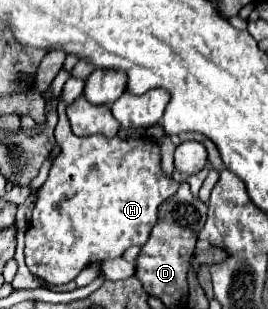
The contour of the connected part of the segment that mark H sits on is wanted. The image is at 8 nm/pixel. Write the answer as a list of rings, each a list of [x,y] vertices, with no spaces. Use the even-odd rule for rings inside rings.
[[[62,95],[58,97],[58,123],[54,135],[60,143],[60,153],[56,155],[46,183],[38,189],[38,201],[34,205],[32,221],[26,231],[24,257],[28,269],[52,285],[62,285],[72,281],[88,265],[100,263],[104,259],[122,257],[132,245],[144,245],[148,235],[158,221],[158,207],[164,199],[178,191],[178,183],[160,167],[160,147],[150,137],[140,139],[120,139],[118,135],[108,139],[104,135],[76,137],[70,131],[66,106]]]

